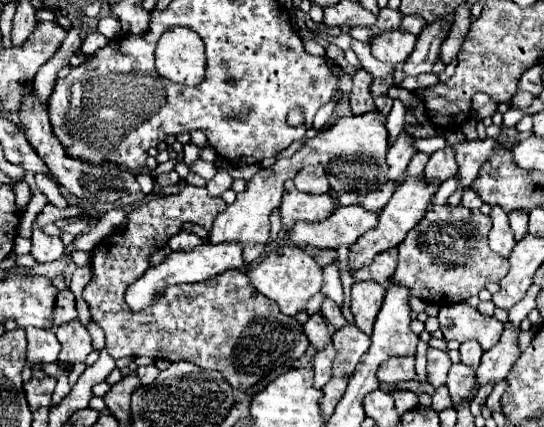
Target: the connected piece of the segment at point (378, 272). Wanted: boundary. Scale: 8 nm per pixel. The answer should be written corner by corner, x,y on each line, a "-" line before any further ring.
392,248
388,252
380,252
380,256
374,256
372,264
354,270
352,278
356,282
360,282
360,280
374,280
374,282
386,286
388,278
396,270
396,262
398,262
398,250
396,248

